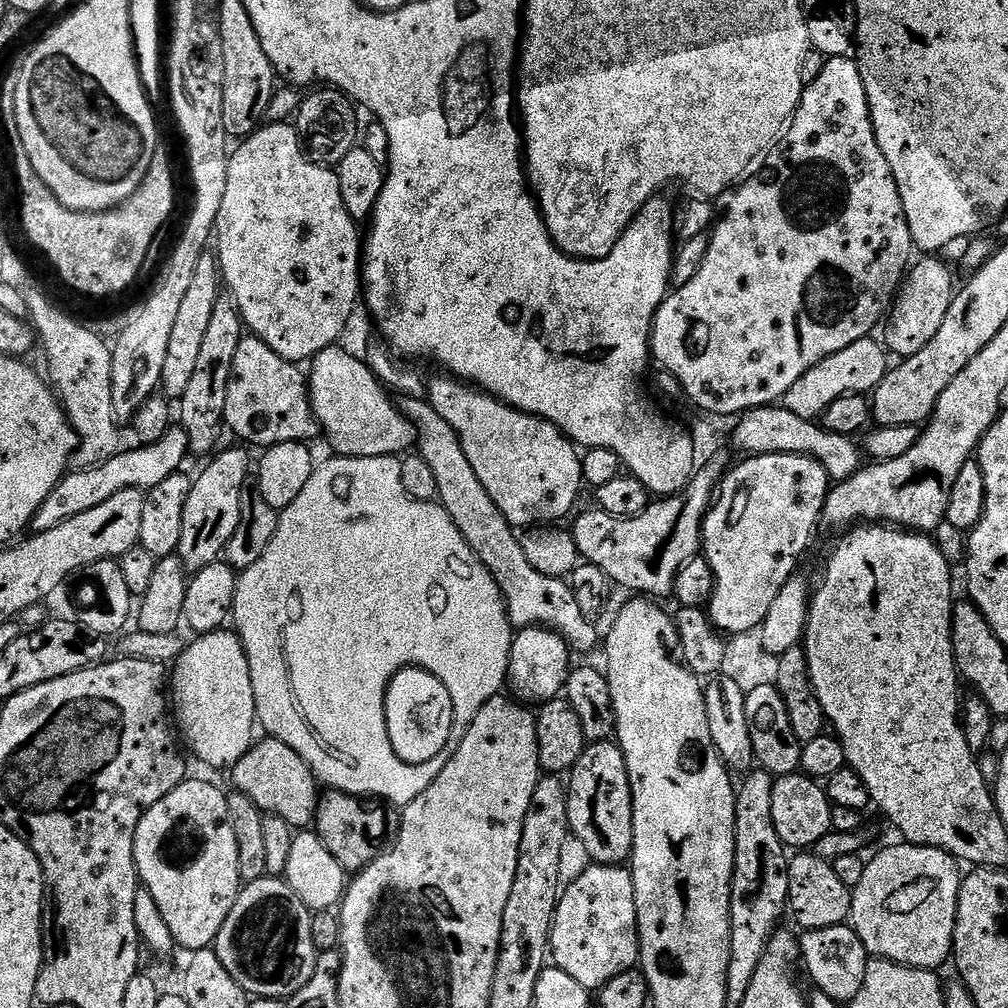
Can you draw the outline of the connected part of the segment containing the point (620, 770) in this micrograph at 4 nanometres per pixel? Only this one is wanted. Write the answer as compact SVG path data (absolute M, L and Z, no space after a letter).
M612 740L592 742L572 767L568 790L568 827L571 835L588 851L588 860L597 864L623 865L632 855L634 810L626 758Z

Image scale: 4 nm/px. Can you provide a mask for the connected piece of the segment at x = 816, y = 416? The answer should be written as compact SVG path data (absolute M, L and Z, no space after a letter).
M869 338L854 342L846 346L846 350L838 350L838 354L830 354L830 358L806 370L806 374L802 374L802 378L798 378L798 382L794 382L790 390L786 390L783 407L788 408L790 414L798 414L798 418L819 421L824 411L838 402L838 398L868 394L877 388L890 370L888 360L890 361L889 353L879 339Z

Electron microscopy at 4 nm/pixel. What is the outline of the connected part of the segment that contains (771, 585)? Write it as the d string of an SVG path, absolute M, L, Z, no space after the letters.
M766 454L741 460L744 461L737 468L729 467L725 471L718 485L718 495L704 519L702 555L710 562L710 570L714 570L716 579L706 611L712 623L724 634L751 630L764 623L766 614L770 614L770 606L774 606L774 598L778 598L778 590L797 575L799 568L796 567L812 544L816 523L821 523L830 487L826 470L812 456Z

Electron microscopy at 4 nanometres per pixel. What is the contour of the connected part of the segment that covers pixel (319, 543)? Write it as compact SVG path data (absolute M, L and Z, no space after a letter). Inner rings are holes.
M336 456L331 459L326 461L321 468L320 465L313 467L310 482L306 482L302 494L298 494L298 498L294 498L294 502L290 502L290 506L286 506L279 513L276 533L274 538L270 538L270 546L266 546L262 558L258 558L254 566L245 568L239 573L231 623L246 650L246 658L250 662L250 682L254 686L254 706L259 727L265 728L268 731L265 733L271 739L286 742L286 746L290 746L294 754L298 754L307 762L321 785L361 798L381 796L389 805L403 806L414 802L414 798L418 798L422 790L426 790L436 781L438 774L442 774L442 766L446 766L454 750L458 750L478 710L482 710L482 706L486 706L490 698L499 696L505 691L514 629L512 621L508 618L508 607L504 604L504 596L500 593L500 587L496 585L496 579L489 574L486 566L482 566L474 550L470 550L466 538L462 538L450 514L446 514L446 510L438 502L412 500L410 494L406 494L406 486L402 486L402 466L397 457ZM404 668L421 668L434 674L434 678L438 678L438 682L442 682L442 686L450 690L450 698L456 705L456 717L452 723L450 738L442 754L434 754L430 762L407 764L402 758L398 758L388 737L386 726L388 684Z

